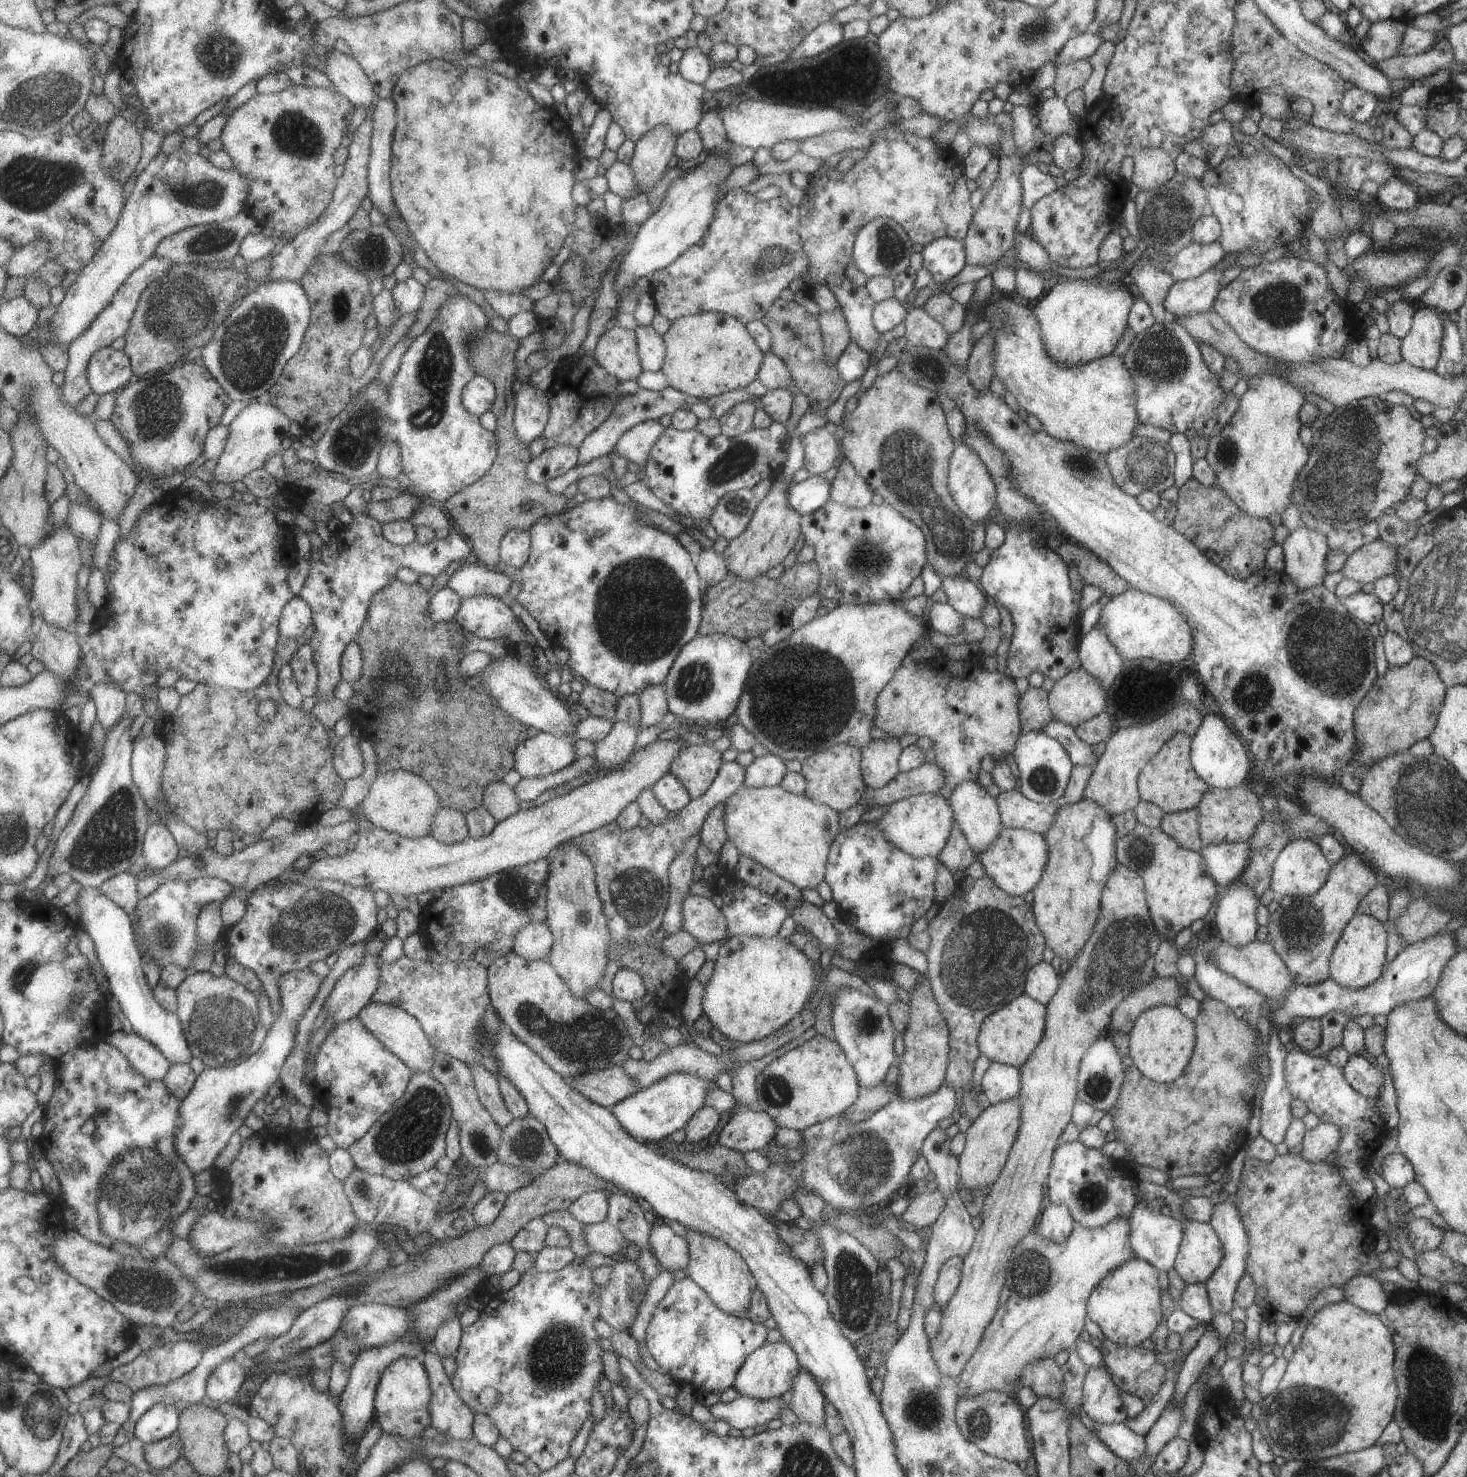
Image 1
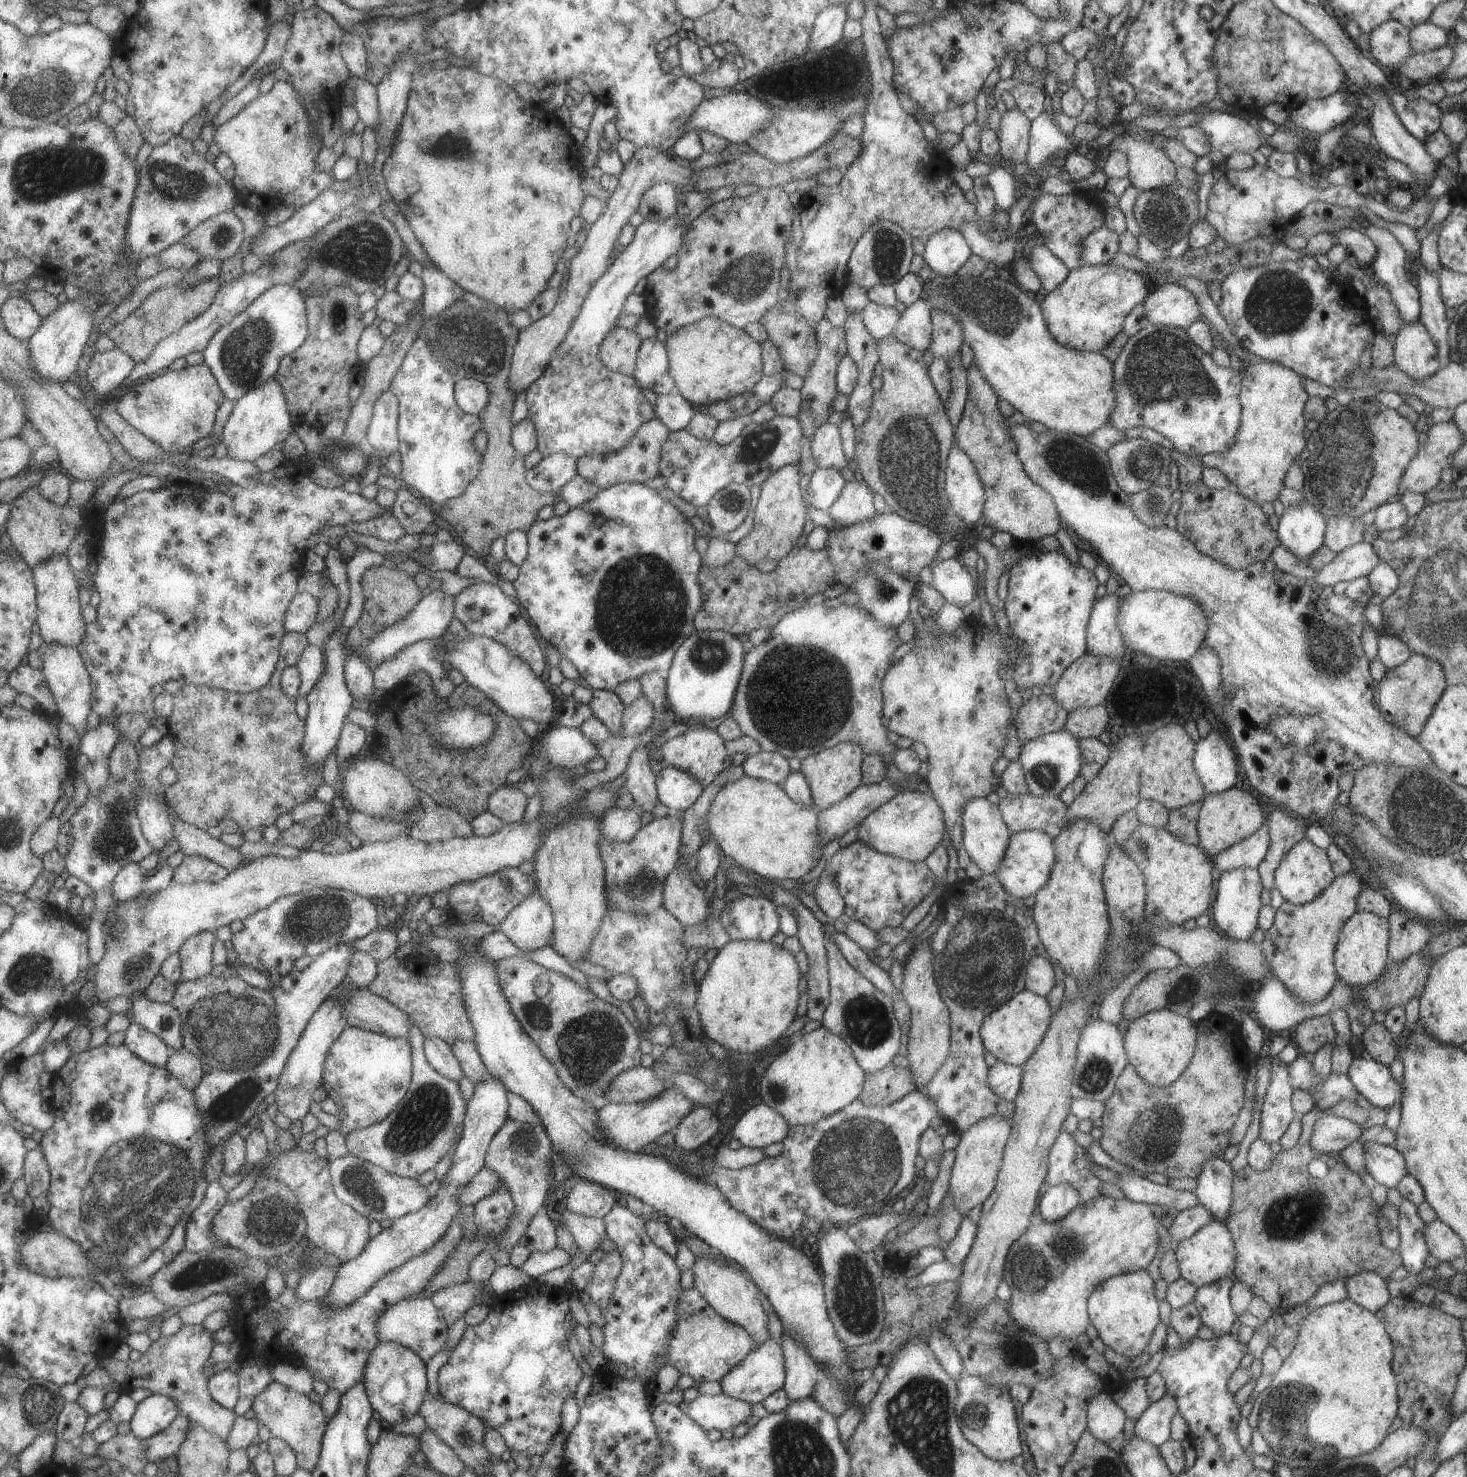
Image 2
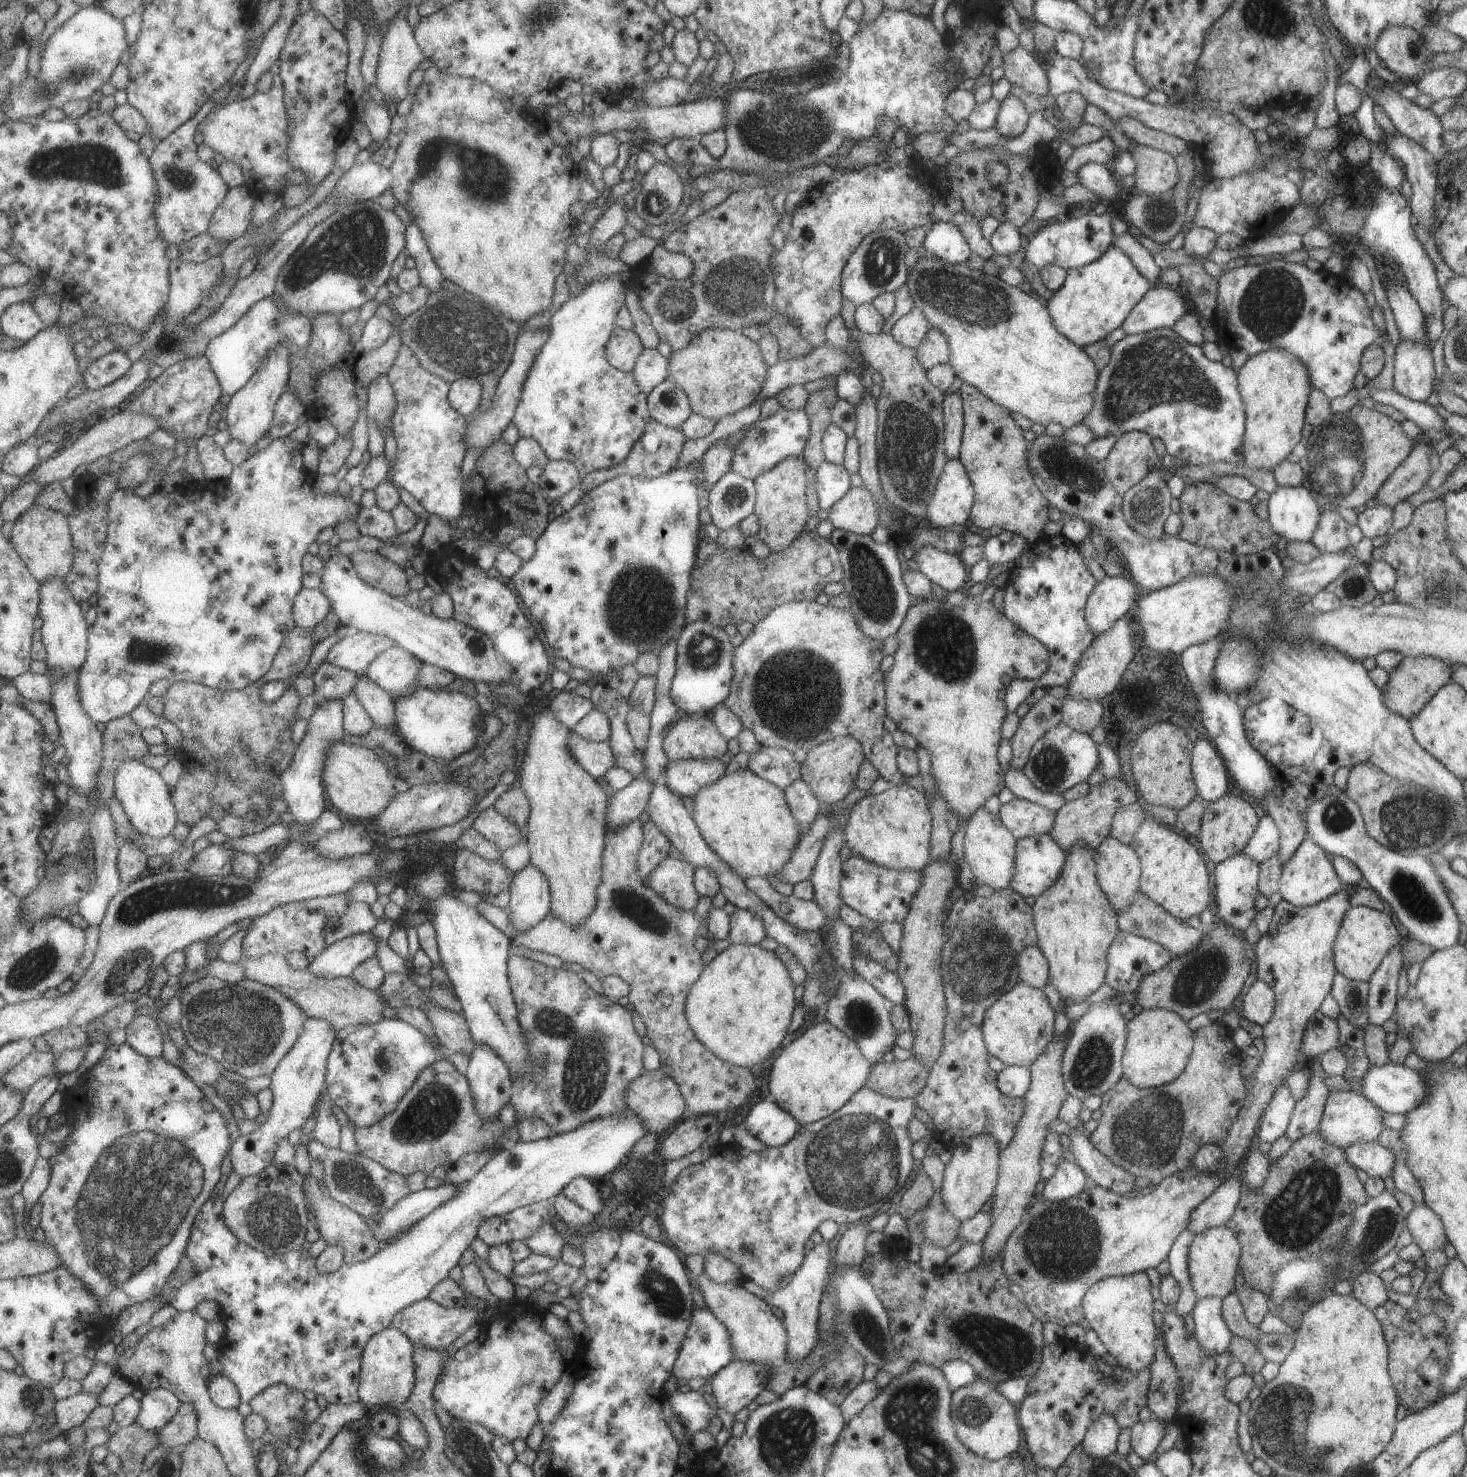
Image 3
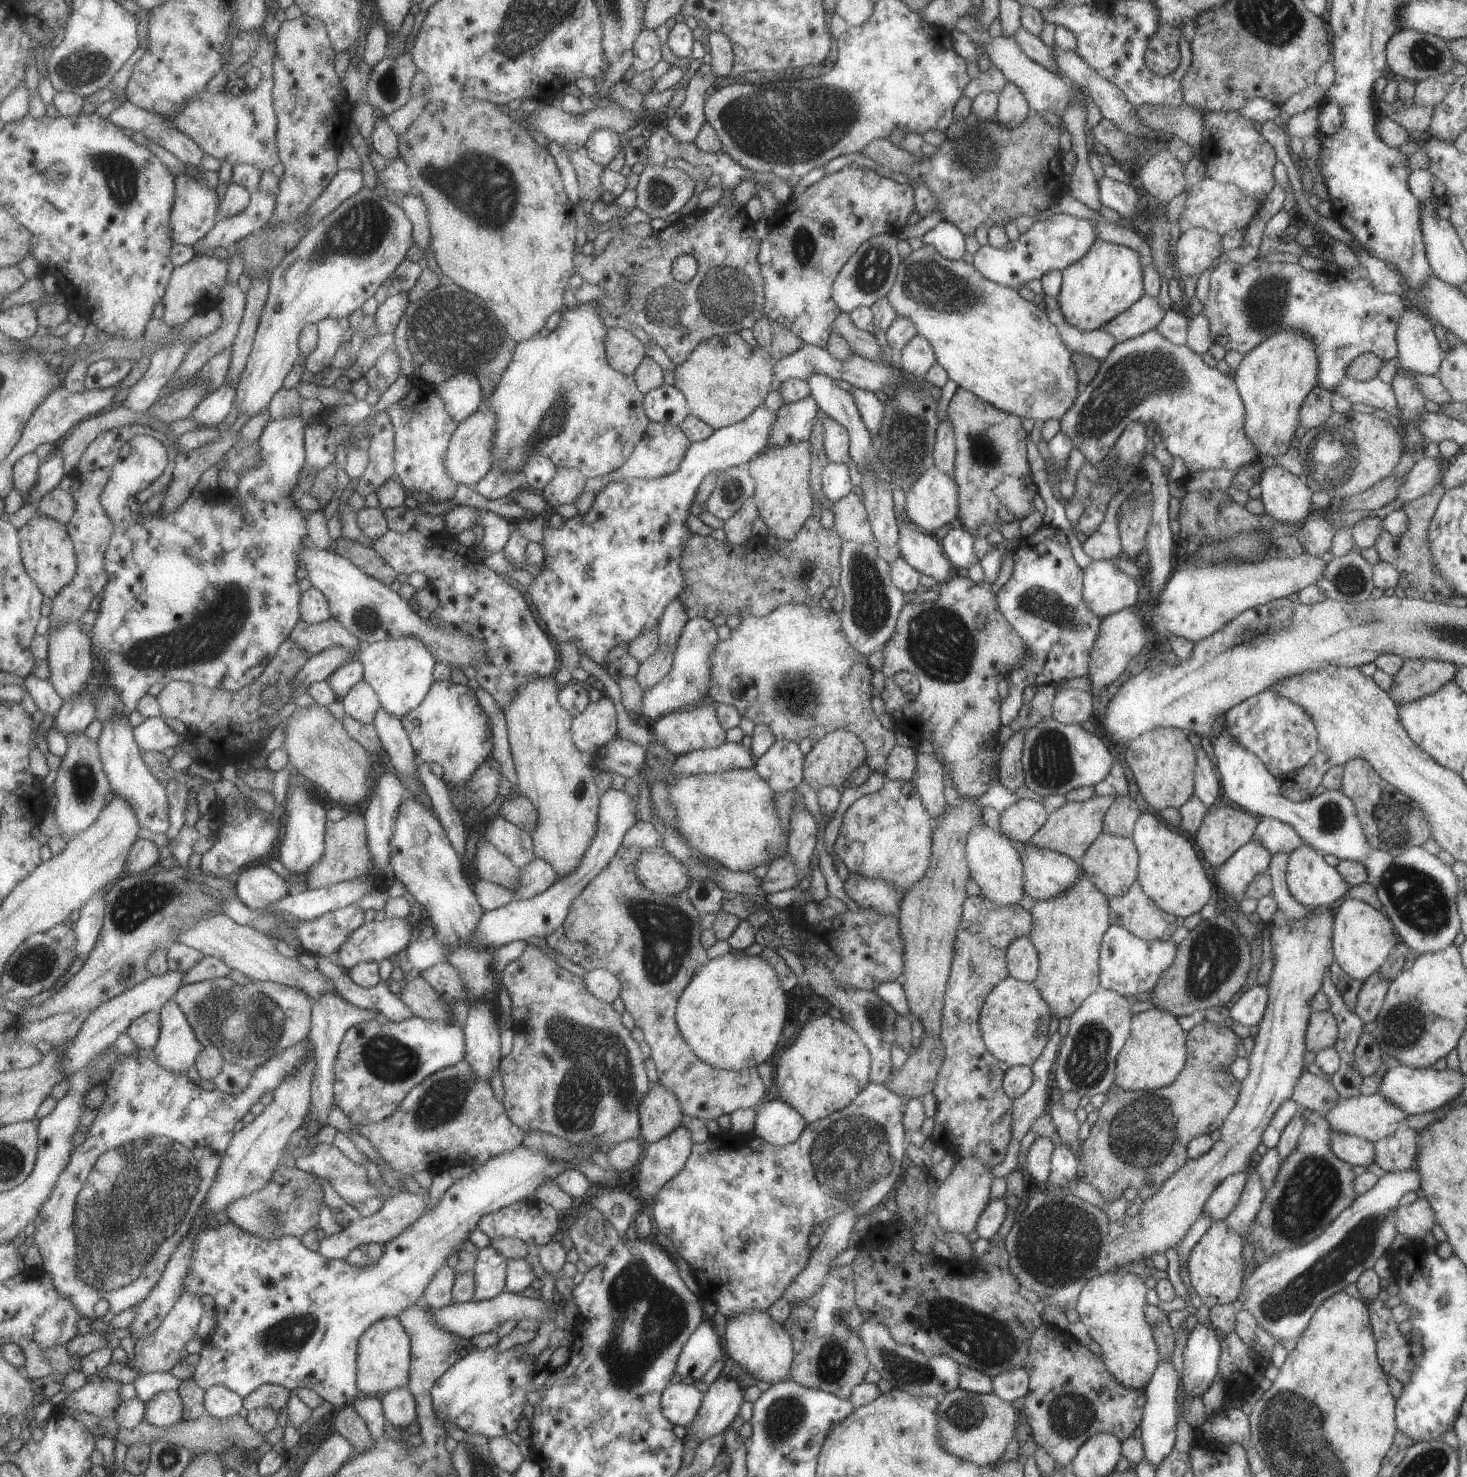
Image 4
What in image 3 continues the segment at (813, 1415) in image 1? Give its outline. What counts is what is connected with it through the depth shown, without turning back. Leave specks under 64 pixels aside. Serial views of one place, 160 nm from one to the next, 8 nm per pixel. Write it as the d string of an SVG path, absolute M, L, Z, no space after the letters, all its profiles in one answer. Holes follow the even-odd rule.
M825 1240L815 1245L807 1254L804 1254L799 1268L782 1284L778 1291L763 1290L755 1282L741 1280L743 1288L758 1296L770 1307L776 1306L781 1309L783 1317L780 1321L786 1334L784 1361L796 1363L805 1358L813 1350L820 1337L817 1330L820 1320L818 1306L821 1304L826 1286L830 1283L833 1247L833 1242L826 1242Z

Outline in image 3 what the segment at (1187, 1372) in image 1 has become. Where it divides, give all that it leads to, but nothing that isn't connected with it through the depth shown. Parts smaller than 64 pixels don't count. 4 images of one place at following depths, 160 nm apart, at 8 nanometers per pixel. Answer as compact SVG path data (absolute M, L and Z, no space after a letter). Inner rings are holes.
M1151 1414L1148 1420L1133 1423L1130 1431L1130 1448L1145 1461L1163 1438L1164 1422Z

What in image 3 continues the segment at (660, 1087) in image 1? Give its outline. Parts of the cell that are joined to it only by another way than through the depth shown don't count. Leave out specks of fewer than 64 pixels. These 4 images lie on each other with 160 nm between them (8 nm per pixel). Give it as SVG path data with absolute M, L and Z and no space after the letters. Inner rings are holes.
M623 1109L608 1117L588 1120L560 1135L538 1141L520 1140L496 1157L487 1159L483 1170L475 1178L457 1185L460 1191L452 1201L436 1208L397 1240L387 1242L375 1256L354 1265L345 1263L330 1275L322 1275L316 1265L317 1258L311 1258L307 1252L297 1249L271 1257L240 1241L227 1226L224 1217L226 1199L221 1196L220 1187L213 1198L202 1206L192 1230L187 1255L196 1264L196 1277L181 1287L172 1306L180 1312L194 1311L203 1300L214 1300L219 1304L221 1320L227 1327L221 1340L221 1375L235 1382L243 1403L250 1403L270 1386L281 1383L304 1392L315 1391L324 1396L329 1404L358 1403L362 1362L370 1340L391 1327L395 1315L405 1307L429 1298L435 1287L449 1278L449 1272L461 1262L461 1256L478 1237L479 1229L488 1218L553 1200L559 1192L563 1193L572 1180L579 1177L599 1182L620 1167L631 1154L634 1144L647 1133L640 1118L629 1109Z

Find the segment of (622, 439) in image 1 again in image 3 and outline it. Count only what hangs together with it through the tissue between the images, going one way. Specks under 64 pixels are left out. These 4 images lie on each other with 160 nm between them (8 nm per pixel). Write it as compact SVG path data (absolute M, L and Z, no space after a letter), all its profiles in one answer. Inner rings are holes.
M649 419L645 425L641 438L633 444L633 450L625 459L608 469L599 469L588 472L581 480L584 492L594 489L595 486L606 480L615 478L619 475L629 475L630 477L645 477L652 479L659 475L664 475L673 470L677 456L679 456L681 446L685 441L684 434L676 427L666 427L653 419Z

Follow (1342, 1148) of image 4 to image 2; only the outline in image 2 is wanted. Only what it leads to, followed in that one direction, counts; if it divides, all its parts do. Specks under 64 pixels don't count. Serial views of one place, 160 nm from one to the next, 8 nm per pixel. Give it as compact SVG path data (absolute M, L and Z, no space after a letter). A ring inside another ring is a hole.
M1364 1143L1366 1171L1385 1188L1396 1188L1399 1179L1407 1175L1403 1155L1393 1145Z

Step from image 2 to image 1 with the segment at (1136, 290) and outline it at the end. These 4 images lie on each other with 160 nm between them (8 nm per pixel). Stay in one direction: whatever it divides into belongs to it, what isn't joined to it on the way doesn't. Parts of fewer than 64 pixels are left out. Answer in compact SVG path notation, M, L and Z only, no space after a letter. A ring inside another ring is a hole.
M1065 278L1060 283L1052 284L1038 301L1031 304L1047 356L1056 365L1069 368L1084 365L1093 359L1111 354L1112 348L1115 348L1119 342L1124 328L1127 328L1127 315L1135 299L1134 291L1127 286L1125 280L1114 283L1101 281L1099 284L1093 285L1090 280Z

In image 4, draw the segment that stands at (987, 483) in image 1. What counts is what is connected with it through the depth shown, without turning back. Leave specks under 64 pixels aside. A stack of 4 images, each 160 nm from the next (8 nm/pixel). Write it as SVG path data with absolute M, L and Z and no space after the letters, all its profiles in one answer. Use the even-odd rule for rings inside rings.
M927 468L923 474L915 478L915 482L903 490L905 496L905 514L910 522L923 530L934 534L940 526L957 517L957 486L952 476L939 472L937 468Z

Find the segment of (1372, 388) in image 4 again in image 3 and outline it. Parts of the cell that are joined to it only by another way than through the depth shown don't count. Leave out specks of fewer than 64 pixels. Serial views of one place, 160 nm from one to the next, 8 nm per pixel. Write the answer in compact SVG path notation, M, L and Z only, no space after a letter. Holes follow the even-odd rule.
M1372 390L1370 397L1375 403L1392 406L1403 414L1404 418L1411 420L1421 430L1421 435L1425 435L1427 430L1439 430L1443 428L1444 420L1435 413L1435 409L1423 401L1412 401L1408 397L1401 396L1395 390Z

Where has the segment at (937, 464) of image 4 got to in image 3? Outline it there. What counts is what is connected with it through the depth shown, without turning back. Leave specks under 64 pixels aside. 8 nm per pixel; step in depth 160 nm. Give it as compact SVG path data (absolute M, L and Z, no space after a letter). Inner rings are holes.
M958 390L947 392L942 400L942 413L944 422L944 453L949 459L958 458L960 440L962 435L962 398Z

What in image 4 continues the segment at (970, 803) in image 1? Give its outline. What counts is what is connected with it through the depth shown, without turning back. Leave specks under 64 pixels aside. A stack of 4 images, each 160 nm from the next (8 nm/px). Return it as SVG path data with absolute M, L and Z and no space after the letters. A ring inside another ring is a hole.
M987 824L971 828L965 844L965 859L969 877L979 887L981 895L997 906L1013 906L1021 900L1023 894L1023 866L1019 854L1015 852L1011 840L1000 830L987 828Z

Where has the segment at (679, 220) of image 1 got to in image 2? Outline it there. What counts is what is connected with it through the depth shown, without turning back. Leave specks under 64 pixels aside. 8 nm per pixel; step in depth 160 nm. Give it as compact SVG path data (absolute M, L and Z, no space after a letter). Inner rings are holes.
M677 215L660 221L645 221L635 227L631 242L615 257L613 263L593 283L589 289L579 316L575 319L568 337L557 349L547 370L527 390L527 418L533 420L538 432L538 450L543 457L566 452L577 460L583 455L604 455L619 450L638 430L639 425L655 418L654 409L643 397L637 381L631 376L611 371L598 359L598 348L602 340L615 326L617 316L622 312L622 306L627 295L634 290L638 280L643 280L664 261L678 253L682 247L683 237L688 226L681 224Z

